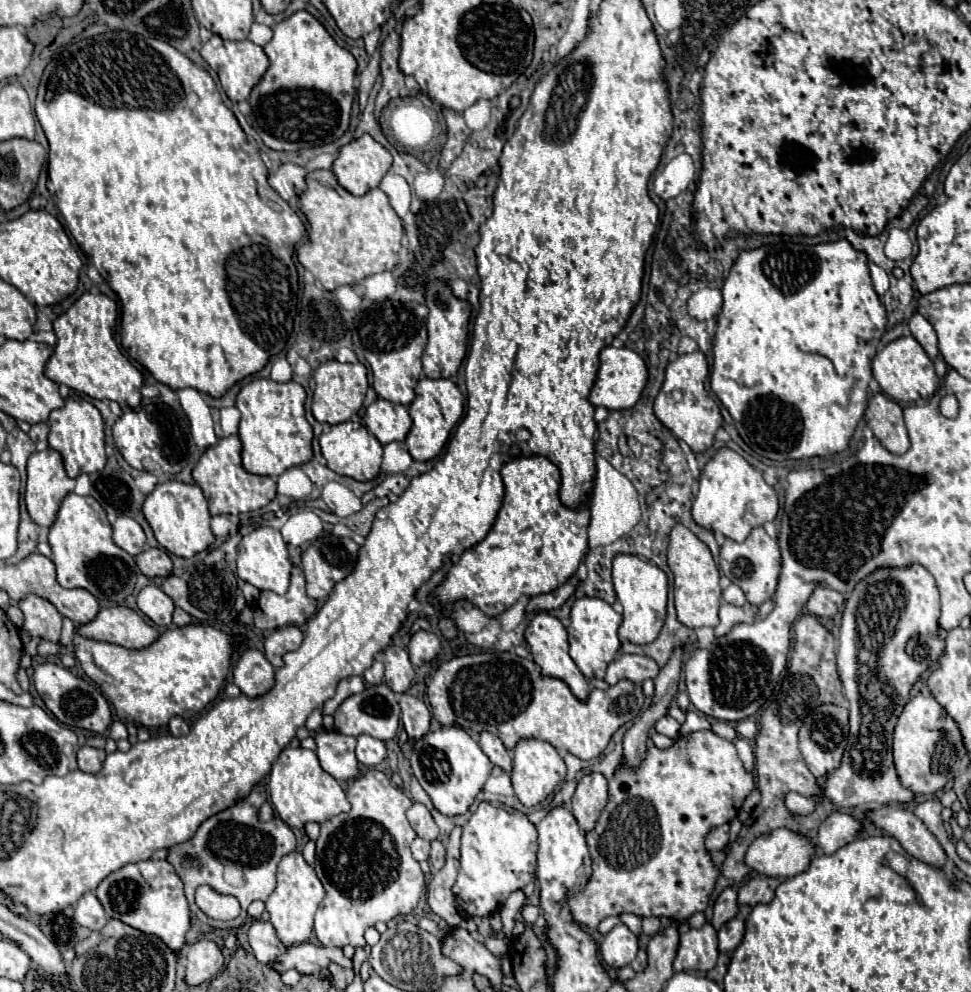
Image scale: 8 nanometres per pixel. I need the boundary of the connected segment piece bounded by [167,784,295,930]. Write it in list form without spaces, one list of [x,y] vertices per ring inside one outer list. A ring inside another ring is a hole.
[[[263,784],[253,786],[253,790],[249,792],[249,796],[239,798],[233,806],[229,806],[227,810],[207,818],[199,830],[195,832],[195,836],[183,844],[175,844],[169,848],[167,854],[167,862],[177,870],[177,876],[183,882],[185,888],[185,896],[189,902],[191,912],[205,924],[213,926],[213,928],[229,928],[229,930],[237,930],[245,918],[247,918],[247,906],[253,900],[267,900],[269,894],[275,890],[275,872],[277,872],[277,864],[281,860],[281,856],[285,856],[287,852],[295,850],[295,834],[291,832],[291,828],[277,816],[271,822],[259,822],[257,820],[257,808],[267,800],[267,790]],[[217,838],[217,840],[215,840]],[[183,854],[191,854],[199,858],[201,866],[183,866]],[[229,864],[229,870],[227,870]],[[227,874],[235,874],[235,884],[229,882]],[[199,886],[211,886],[215,892],[219,894],[229,894],[235,896],[241,902],[241,914],[235,920],[229,922],[219,922],[213,920],[209,916],[205,916],[193,896],[195,890]]]

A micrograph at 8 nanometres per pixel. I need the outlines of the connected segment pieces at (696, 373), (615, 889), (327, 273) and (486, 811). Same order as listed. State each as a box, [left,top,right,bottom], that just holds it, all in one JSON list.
[[655,352,723,452],[569,730,755,930],[299,170,403,292],[453,802,537,918]]

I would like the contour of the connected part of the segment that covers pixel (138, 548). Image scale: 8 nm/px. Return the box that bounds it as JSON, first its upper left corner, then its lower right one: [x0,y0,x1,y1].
[113,516,145,556]

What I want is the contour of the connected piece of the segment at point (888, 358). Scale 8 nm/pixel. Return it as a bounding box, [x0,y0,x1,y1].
[873,336,939,402]

